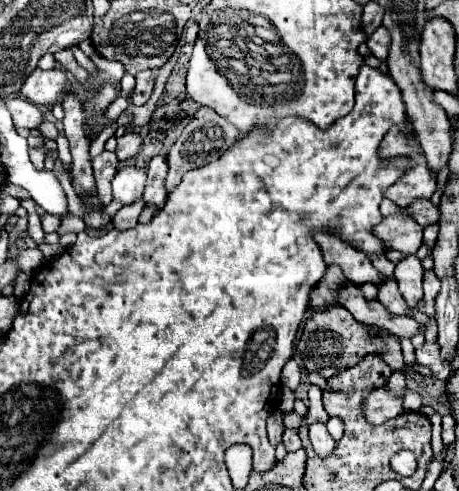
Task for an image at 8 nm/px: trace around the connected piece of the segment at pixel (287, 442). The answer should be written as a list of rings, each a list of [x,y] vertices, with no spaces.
[[[290,428],[284,430],[284,446],[286,446],[288,452],[294,452],[294,450],[298,450],[302,446],[296,430],[290,430]]]

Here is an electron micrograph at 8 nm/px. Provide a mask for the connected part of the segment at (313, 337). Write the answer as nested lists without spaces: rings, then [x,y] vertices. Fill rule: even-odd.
[[[330,306],[330,308],[324,308],[322,312],[314,312],[306,320],[306,326],[302,330],[302,336],[296,348],[308,372],[318,372],[322,374],[322,378],[330,380],[338,372],[356,366],[362,358],[370,354],[374,356],[382,354],[386,350],[386,344],[376,332],[370,332],[368,328],[364,328],[364,324],[356,322],[348,310],[344,310],[342,306]]]

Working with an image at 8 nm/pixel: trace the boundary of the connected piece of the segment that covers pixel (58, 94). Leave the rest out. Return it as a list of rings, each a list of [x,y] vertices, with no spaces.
[[[34,70],[22,84],[22,96],[36,106],[52,106],[64,98],[70,80],[64,70]]]

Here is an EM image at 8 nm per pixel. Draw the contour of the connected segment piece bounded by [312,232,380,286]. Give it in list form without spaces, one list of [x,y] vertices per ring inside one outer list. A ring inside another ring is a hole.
[[[312,232],[316,244],[322,250],[326,264],[338,264],[348,280],[352,280],[356,286],[372,282],[380,286],[378,270],[372,266],[368,256],[364,252],[358,252],[350,244],[344,244],[338,236],[332,236],[328,232]]]

